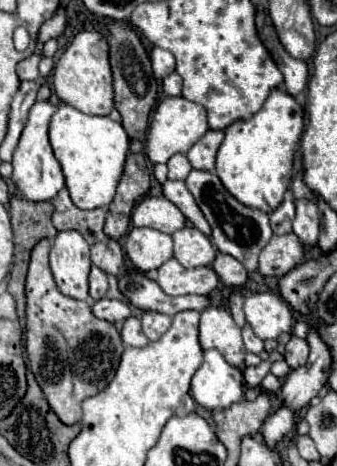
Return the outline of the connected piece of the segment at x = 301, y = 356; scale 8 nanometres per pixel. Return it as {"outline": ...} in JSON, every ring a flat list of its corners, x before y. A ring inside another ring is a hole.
{"outline":[[291,336,291,340,285,346,285,362,295,370,303,366,309,358,309,344,297,336]]}

